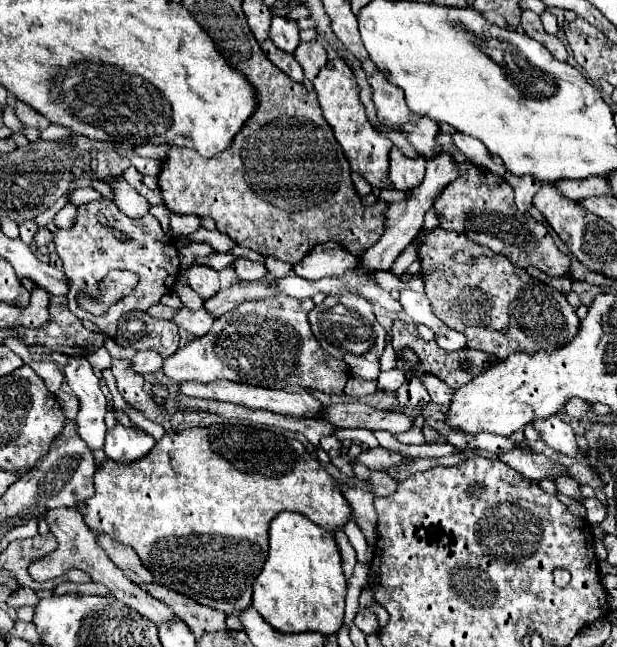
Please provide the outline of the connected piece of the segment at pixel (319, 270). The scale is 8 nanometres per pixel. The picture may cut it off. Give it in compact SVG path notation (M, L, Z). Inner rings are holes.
M324 242L314 246L298 264L292 266L292 270L300 278L320 280L326 276L344 276L360 264L362 260L350 254L340 242Z

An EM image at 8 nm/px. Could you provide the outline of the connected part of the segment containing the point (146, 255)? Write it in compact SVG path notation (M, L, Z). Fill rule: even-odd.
M96 200L96 202L82 204L78 208L78 218L76 218L74 226L68 230L62 230L62 228L56 230L54 244L56 244L58 256L64 262L64 272L66 272L68 282L70 282L70 288L68 288L70 312L74 316L78 316L80 320L90 320L110 338L116 338L116 320L124 312L134 310L134 308L148 310L150 306L158 304L162 294L166 294L174 286L178 272L180 272L178 250L176 250L174 242L164 234L160 222L152 214L146 214L142 218L132 220L124 212L120 212L118 206L110 200ZM110 228L126 232L130 236L130 240L128 242L118 240L110 232ZM114 268L122 268L122 270L130 270L130 272L138 274L140 280L138 280L138 286L134 288L134 292L130 296L120 298L116 304L112 304L104 316L94 316L94 314L80 310L76 304L76 296L82 290L92 290Z

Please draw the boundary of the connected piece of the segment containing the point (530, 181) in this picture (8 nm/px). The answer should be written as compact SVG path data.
M510 172L504 174L506 182L514 188L514 194L516 194L516 206L520 212L528 212L530 206L532 206L532 198L534 194L540 190L540 182L534 180L534 176L514 176Z

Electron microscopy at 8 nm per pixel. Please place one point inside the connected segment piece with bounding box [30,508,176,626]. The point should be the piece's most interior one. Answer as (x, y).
(77, 548)

